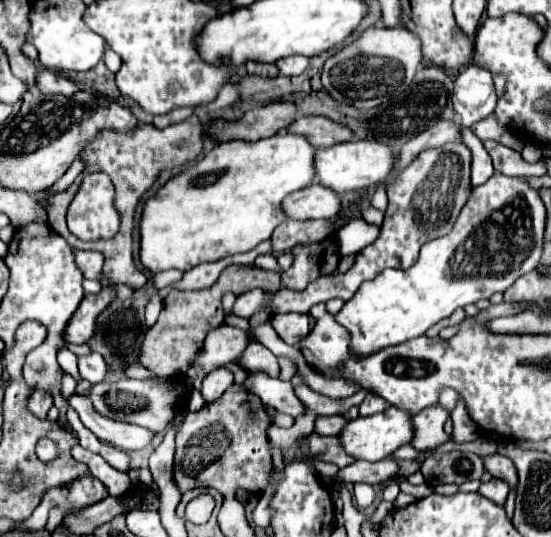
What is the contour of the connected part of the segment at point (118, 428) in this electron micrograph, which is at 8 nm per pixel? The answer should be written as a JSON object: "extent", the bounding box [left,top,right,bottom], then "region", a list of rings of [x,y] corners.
{"extent":[68,393,154,451],"region":[[[72,393],[68,397],[68,403],[78,411],[82,423],[100,439],[106,441],[122,451],[136,451],[150,445],[150,439],[154,439],[154,433],[132,423],[122,421],[110,421],[108,417],[102,417],[98,411],[94,411],[90,399],[86,395]]]}

